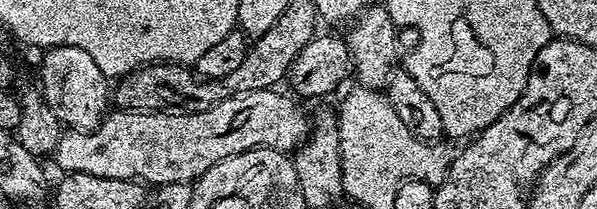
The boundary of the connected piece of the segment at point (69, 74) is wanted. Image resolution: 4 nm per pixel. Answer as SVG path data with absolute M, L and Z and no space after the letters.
M69 45L45 49L41 57L38 88L61 126L72 131L97 129L110 109L110 81L98 71L98 63L80 47Z

